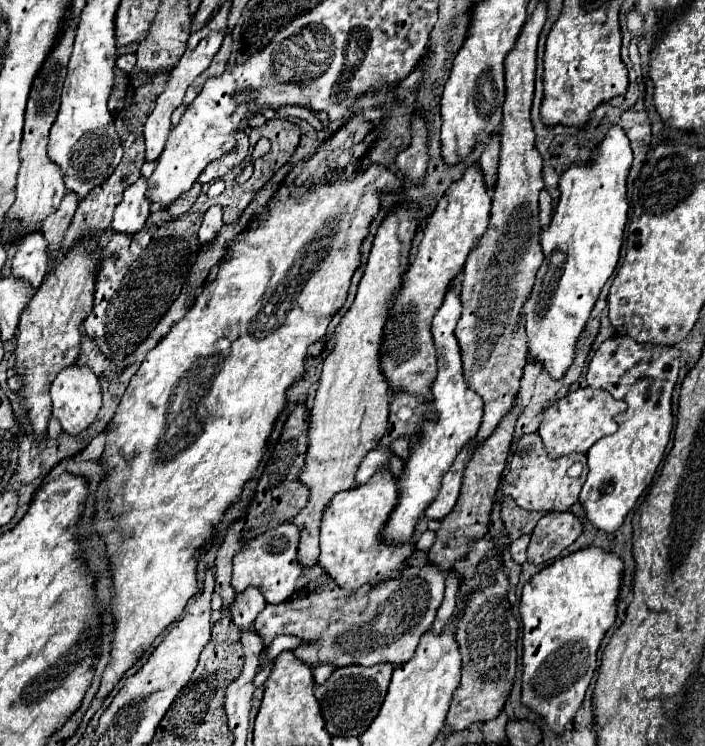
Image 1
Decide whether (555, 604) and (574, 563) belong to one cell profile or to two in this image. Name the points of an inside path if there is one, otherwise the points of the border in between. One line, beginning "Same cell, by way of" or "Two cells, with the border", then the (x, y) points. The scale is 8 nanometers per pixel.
Same cell, by way of (557, 600), (566, 597)

